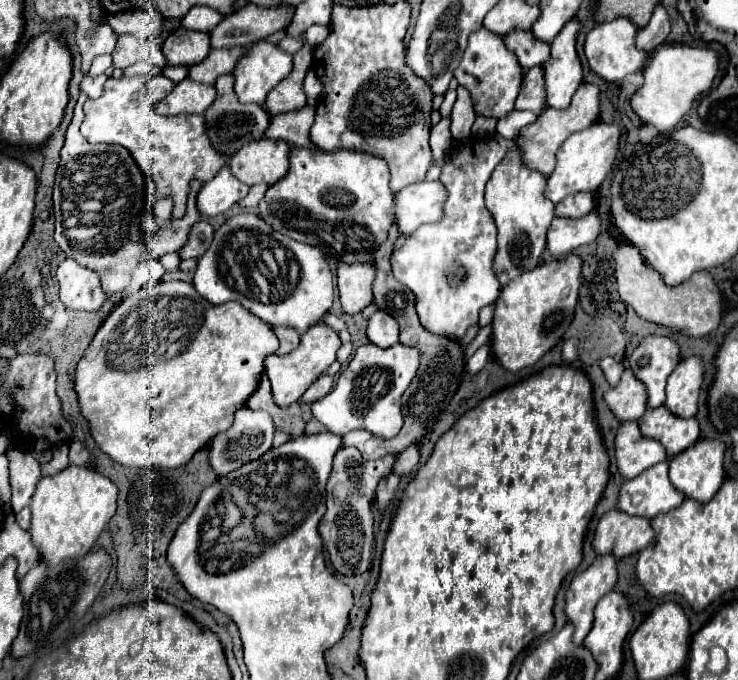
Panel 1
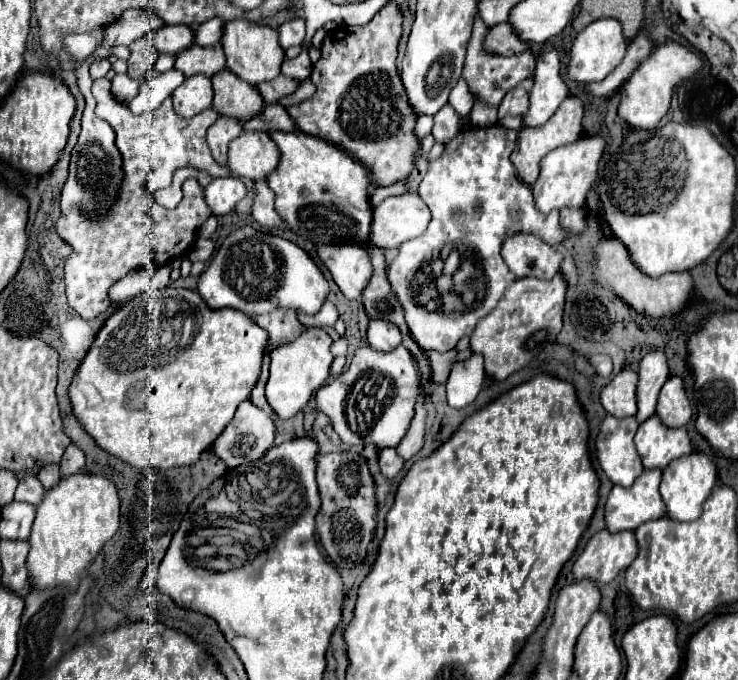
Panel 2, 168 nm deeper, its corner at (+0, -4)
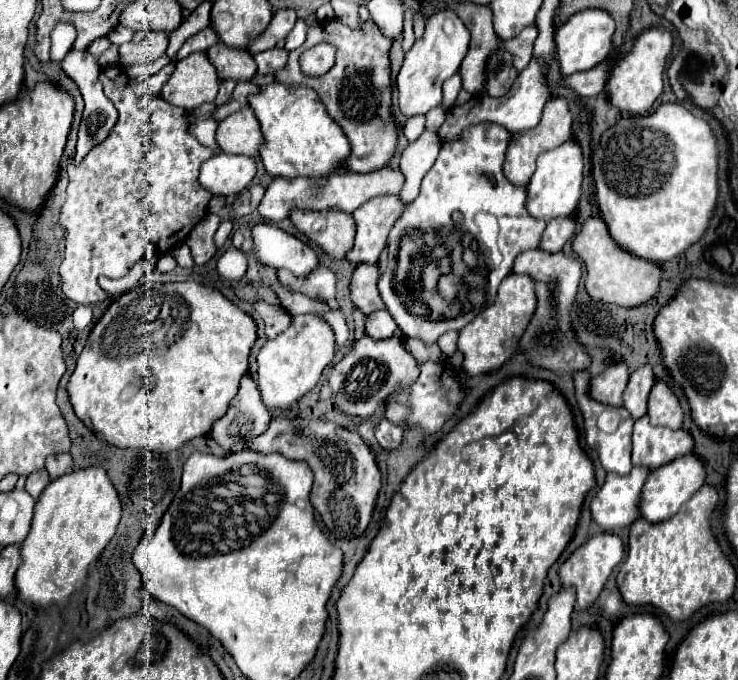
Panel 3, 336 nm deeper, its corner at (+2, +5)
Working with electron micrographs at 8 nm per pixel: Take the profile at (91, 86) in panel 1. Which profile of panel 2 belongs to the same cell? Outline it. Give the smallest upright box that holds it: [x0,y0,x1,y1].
[90,59,110,79]

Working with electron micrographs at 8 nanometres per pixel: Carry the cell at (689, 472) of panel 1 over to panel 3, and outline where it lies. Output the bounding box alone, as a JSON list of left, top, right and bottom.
[642,454,706,522]

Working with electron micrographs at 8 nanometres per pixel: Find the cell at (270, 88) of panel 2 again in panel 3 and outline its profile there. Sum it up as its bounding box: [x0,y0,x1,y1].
[254,48,288,74]

